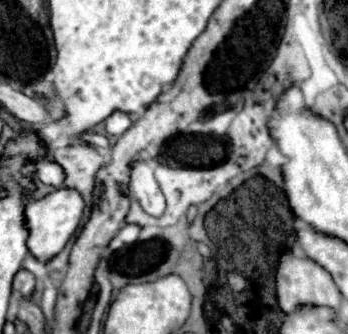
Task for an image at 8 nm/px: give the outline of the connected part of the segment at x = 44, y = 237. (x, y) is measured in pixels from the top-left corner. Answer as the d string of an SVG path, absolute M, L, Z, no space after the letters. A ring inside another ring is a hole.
M57 188L49 196L25 204L23 220L25 220L25 228L29 232L27 248L39 262L49 262L53 256L57 256L63 250L63 246L67 244L67 240L73 236L73 232L77 230L77 226L81 222L83 206L85 204L83 204L83 198L79 196L79 192L69 190L69 188Z

